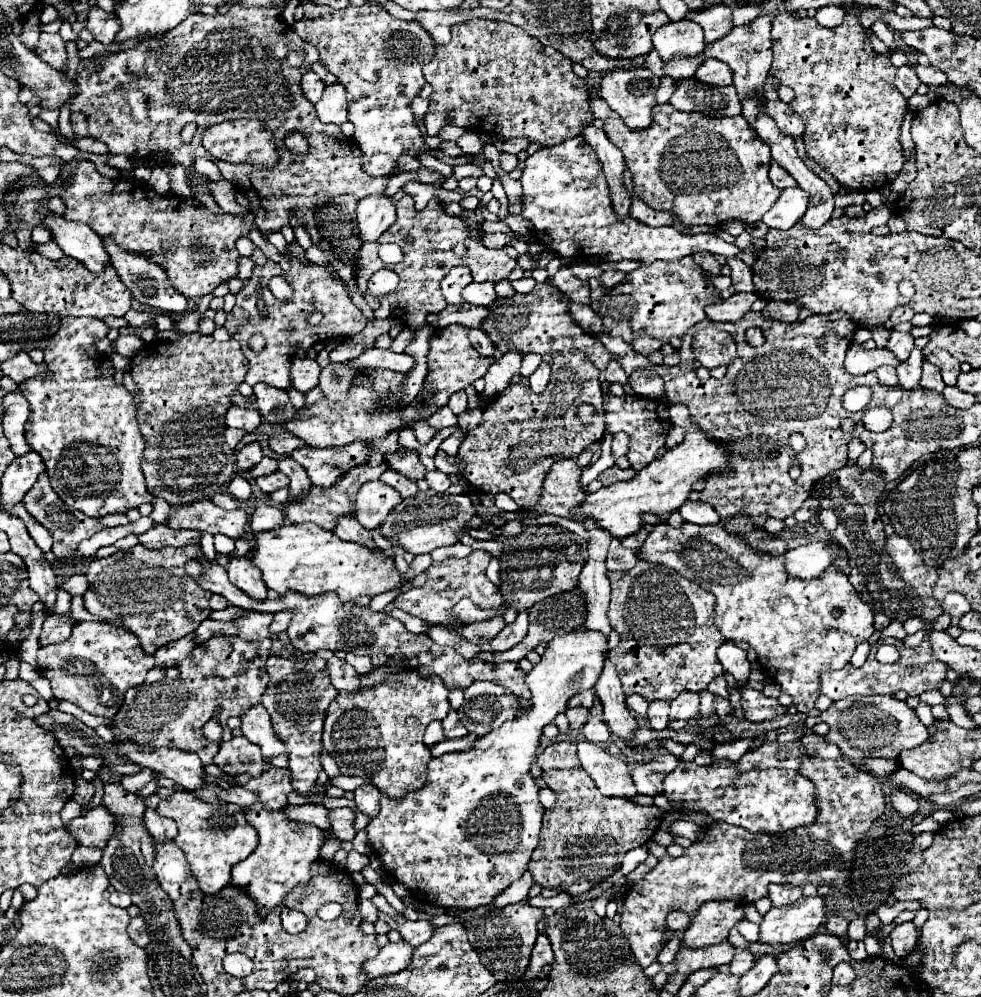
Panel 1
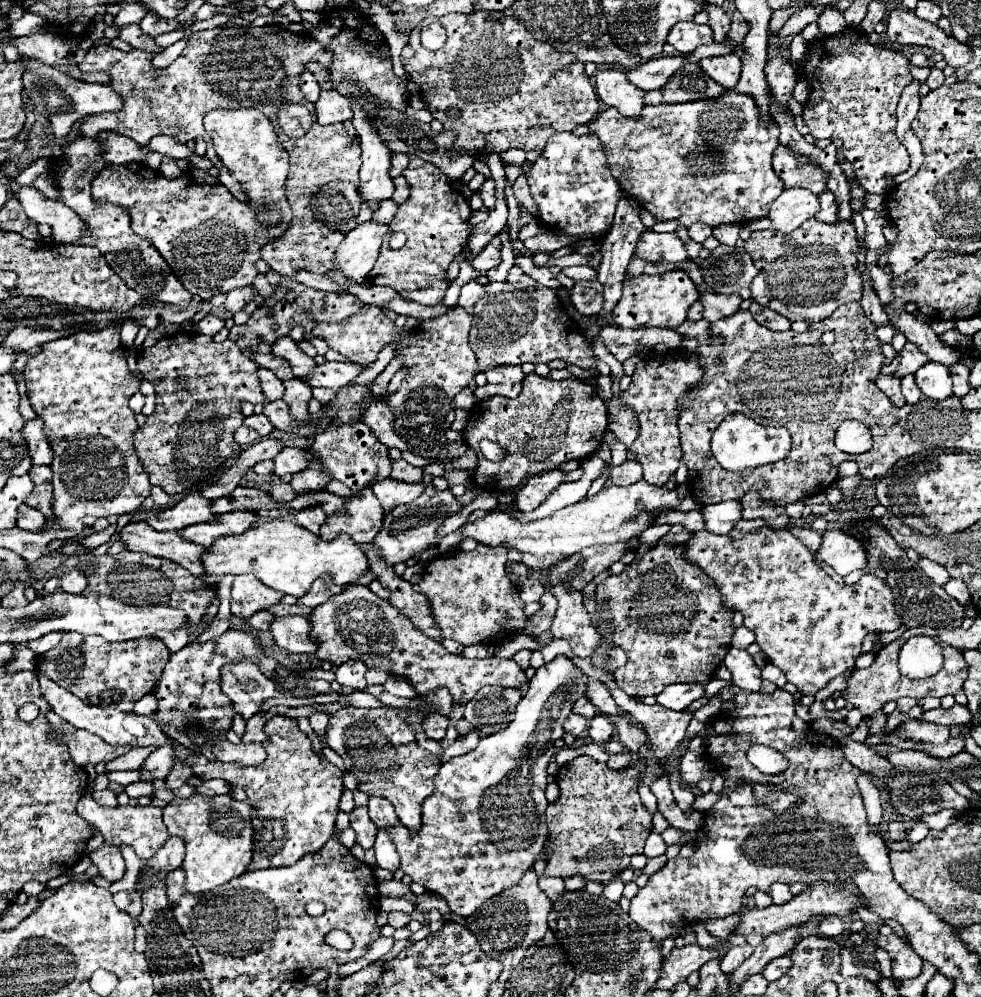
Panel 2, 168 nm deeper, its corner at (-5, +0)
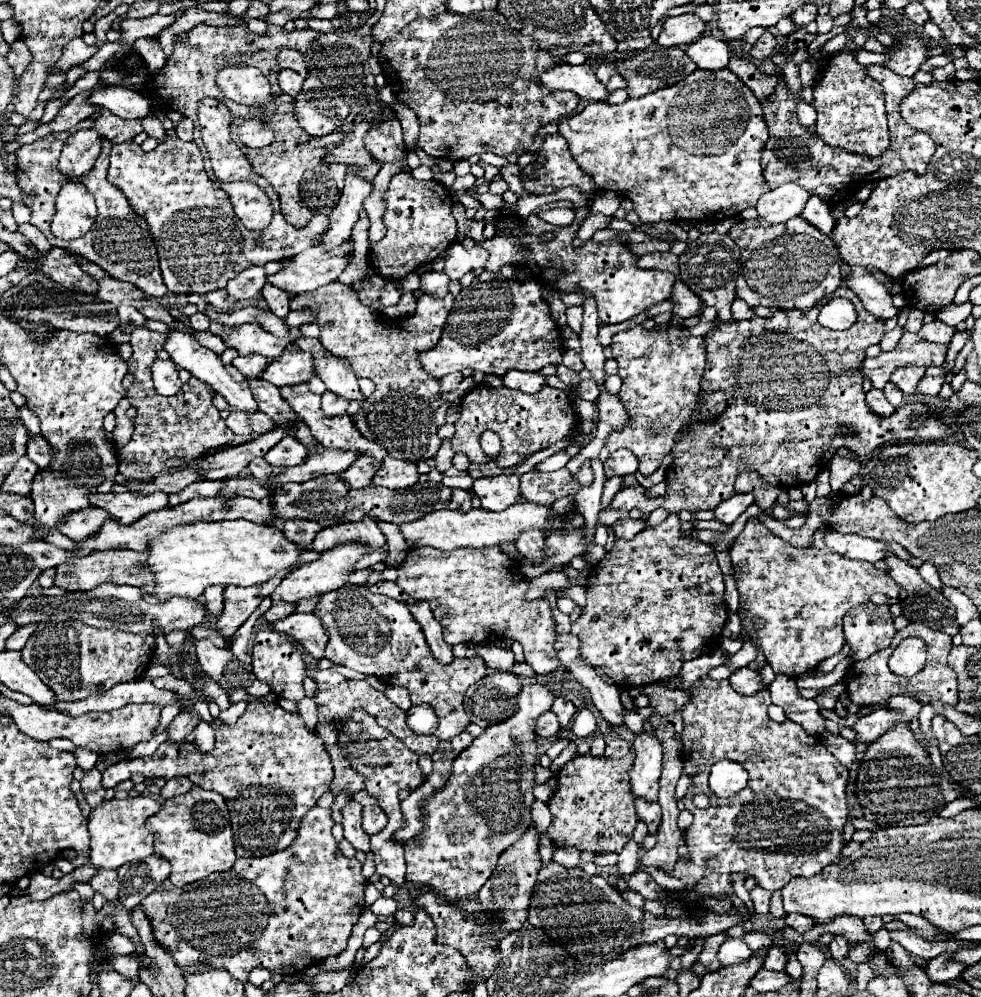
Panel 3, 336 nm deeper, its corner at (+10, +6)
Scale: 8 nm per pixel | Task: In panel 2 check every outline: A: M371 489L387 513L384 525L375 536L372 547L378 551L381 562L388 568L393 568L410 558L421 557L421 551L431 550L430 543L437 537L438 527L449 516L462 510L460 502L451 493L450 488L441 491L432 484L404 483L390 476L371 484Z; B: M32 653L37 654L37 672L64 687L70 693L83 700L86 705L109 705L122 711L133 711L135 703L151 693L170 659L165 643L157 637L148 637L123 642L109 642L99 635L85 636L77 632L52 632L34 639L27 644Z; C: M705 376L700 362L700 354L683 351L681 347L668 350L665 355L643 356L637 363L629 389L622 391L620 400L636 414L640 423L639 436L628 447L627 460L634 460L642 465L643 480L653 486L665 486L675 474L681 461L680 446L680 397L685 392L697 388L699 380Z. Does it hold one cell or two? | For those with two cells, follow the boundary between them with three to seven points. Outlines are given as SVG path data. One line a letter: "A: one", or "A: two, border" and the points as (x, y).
A: two, border (426, 485), (422, 493), (413, 500), (398, 505), (387, 513)
B: two, border (64, 632), (55, 646), (38, 656)
C: one

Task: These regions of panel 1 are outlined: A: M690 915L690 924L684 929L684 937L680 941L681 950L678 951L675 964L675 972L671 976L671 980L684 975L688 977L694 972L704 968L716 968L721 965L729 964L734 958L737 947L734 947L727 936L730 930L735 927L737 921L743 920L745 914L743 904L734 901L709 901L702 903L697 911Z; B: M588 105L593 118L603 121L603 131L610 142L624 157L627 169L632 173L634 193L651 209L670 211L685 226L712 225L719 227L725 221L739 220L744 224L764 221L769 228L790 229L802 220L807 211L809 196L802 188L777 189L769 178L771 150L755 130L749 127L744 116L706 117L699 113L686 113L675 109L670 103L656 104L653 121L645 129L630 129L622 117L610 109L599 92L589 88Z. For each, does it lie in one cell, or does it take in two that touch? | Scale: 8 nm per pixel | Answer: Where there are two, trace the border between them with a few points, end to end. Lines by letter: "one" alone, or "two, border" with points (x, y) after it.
A: two, border (726, 938), (706, 946), (681, 948)
B: two, border (781, 190), (779, 197), (761, 217), (762, 219)

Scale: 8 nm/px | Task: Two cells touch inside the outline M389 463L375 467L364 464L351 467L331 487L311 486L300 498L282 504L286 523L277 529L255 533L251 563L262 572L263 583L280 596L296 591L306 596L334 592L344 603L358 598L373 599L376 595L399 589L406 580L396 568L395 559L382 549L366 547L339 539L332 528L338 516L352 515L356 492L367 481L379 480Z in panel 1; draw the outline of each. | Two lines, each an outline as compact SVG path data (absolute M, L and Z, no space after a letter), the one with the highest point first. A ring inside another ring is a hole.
M386 462L380 463L380 465L375 467L366 467L364 464L361 464L351 467L331 487L311 486L308 492L300 498L290 499L285 503L281 503L285 521L292 524L316 524L318 527L322 527L322 529L331 530L338 516L352 515L352 506L358 489L367 481L379 480L388 469L389 463Z
M286 522L277 529L255 533L255 547L251 553L251 563L262 572L263 583L274 589L280 596L288 591L296 591L306 596L334 592L344 603L357 601L358 598L373 599L376 595L399 589L406 580L396 568L395 559L382 549L366 547L358 543L344 541L334 535L333 530L322 529L316 524L292 524Z

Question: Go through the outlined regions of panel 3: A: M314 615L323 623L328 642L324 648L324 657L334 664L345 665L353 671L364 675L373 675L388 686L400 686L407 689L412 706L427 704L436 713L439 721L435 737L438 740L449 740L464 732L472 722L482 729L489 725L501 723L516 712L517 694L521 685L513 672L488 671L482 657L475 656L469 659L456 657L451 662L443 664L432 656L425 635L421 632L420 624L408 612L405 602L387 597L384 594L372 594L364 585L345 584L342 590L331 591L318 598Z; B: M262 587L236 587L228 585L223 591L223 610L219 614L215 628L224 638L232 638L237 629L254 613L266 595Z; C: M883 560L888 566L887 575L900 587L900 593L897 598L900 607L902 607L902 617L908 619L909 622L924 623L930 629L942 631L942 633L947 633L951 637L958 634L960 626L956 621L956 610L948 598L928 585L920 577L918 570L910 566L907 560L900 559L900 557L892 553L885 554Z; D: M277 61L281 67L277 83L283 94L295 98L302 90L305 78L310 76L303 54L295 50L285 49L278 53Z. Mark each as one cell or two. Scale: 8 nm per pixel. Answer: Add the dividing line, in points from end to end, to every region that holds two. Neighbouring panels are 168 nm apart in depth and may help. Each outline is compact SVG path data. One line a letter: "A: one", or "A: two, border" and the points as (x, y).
A: two, border (488, 671), (476, 680), (463, 694), (463, 711), (470, 721)
B: one
C: one
D: two, border (281, 69), (292, 68), (304, 78)

